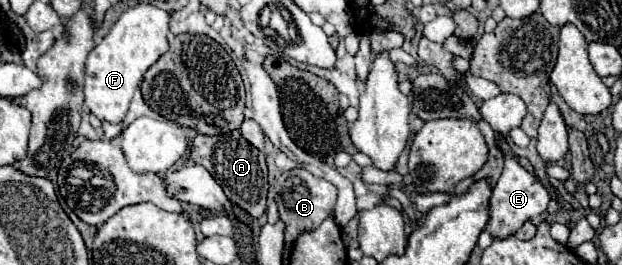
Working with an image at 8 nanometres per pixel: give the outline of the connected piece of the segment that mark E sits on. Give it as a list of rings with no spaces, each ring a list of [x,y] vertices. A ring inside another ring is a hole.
[[[500,135],[500,143],[498,145],[500,145],[502,153],[506,153],[506,165],[504,165],[504,171],[502,171],[498,183],[494,185],[494,193],[492,193],[492,199],[490,199],[492,215],[490,215],[490,221],[486,225],[486,231],[490,231],[496,239],[504,239],[504,237],[514,235],[526,221],[542,215],[552,197],[550,197],[548,189],[536,179],[534,173],[530,173],[524,167],[520,167],[514,151],[512,151],[512,155],[508,155],[510,143],[508,143],[508,139],[504,135]]]

